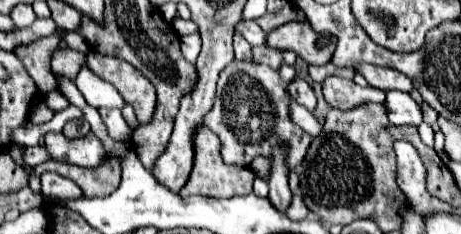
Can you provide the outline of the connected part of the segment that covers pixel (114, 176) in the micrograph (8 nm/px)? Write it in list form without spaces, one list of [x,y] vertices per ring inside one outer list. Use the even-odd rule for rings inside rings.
[[[112,157],[102,167],[96,167],[96,169],[74,167],[74,165],[58,163],[52,159],[34,167],[34,173],[38,177],[44,171],[54,171],[66,179],[72,179],[84,191],[84,197],[106,197],[112,191],[116,191],[120,183],[120,163]]]

